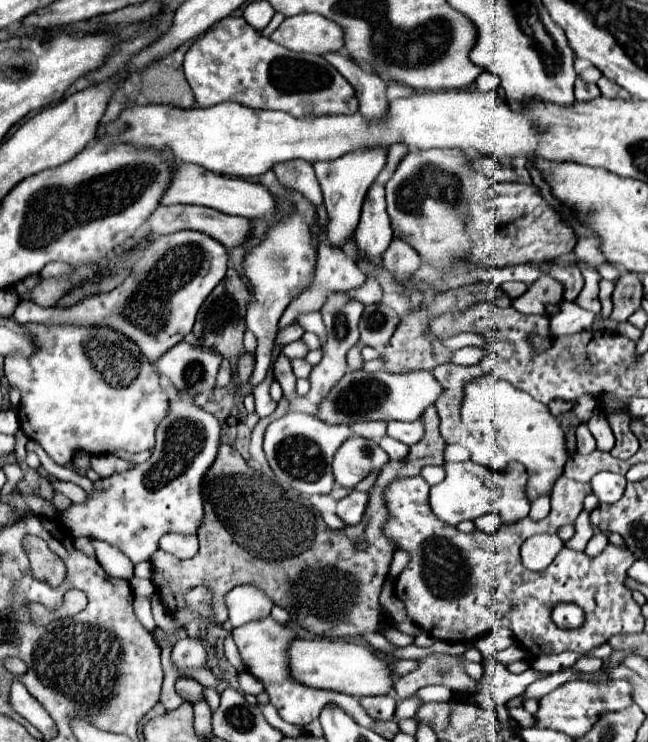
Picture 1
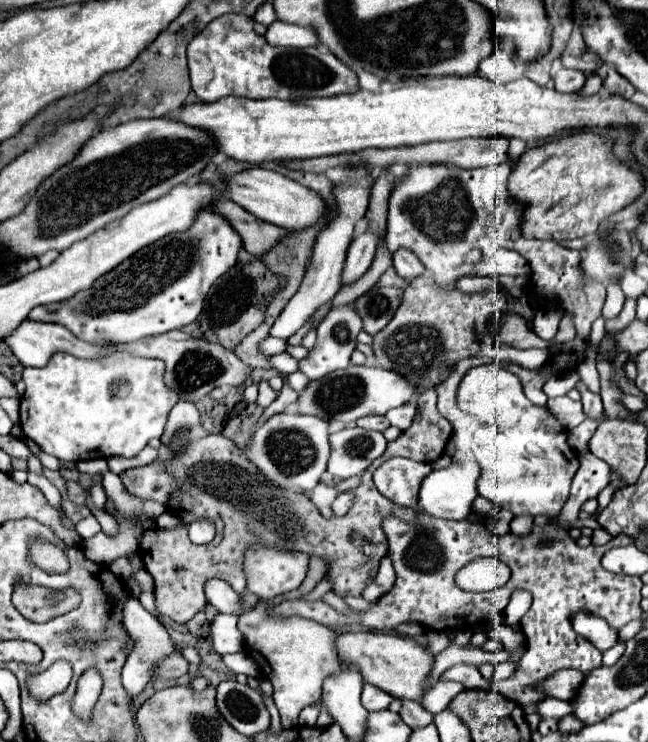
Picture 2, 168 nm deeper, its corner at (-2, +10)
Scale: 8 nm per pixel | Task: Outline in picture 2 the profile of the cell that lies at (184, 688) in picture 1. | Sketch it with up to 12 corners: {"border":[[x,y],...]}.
{"border":[[182,654],[158,662],[156,678],[180,678],[188,672]]}

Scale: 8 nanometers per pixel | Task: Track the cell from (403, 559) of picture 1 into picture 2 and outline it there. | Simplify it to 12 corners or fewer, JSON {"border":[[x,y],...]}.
{"border":[[392,560],[380,562],[376,580],[366,588],[364,598],[376,602],[394,586]]}

